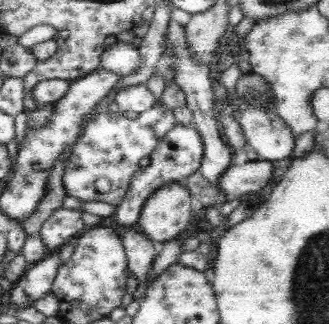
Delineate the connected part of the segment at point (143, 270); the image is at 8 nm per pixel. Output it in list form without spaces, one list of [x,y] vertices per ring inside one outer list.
[[[137,227],[129,229],[122,239],[126,248],[131,273],[140,285],[145,283],[153,259],[157,255],[158,246],[150,241]]]

